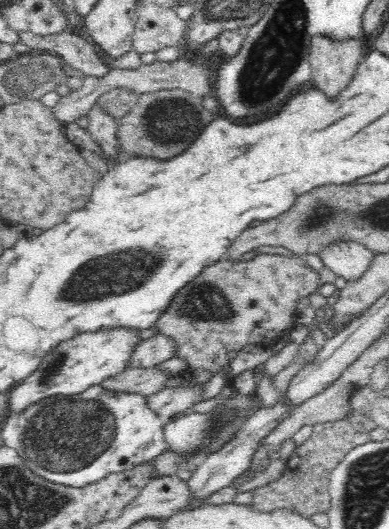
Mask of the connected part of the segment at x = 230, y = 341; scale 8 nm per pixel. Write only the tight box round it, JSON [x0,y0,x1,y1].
[156,254,320,374]

